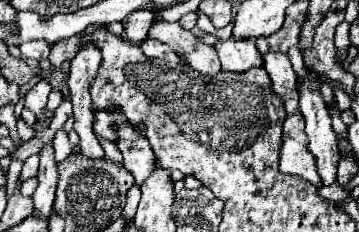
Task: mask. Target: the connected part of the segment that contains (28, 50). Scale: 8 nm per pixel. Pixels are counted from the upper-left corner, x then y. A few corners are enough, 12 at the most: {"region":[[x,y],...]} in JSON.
{"region":[[42,40],[20,44],[24,58],[34,60],[50,56]]}

